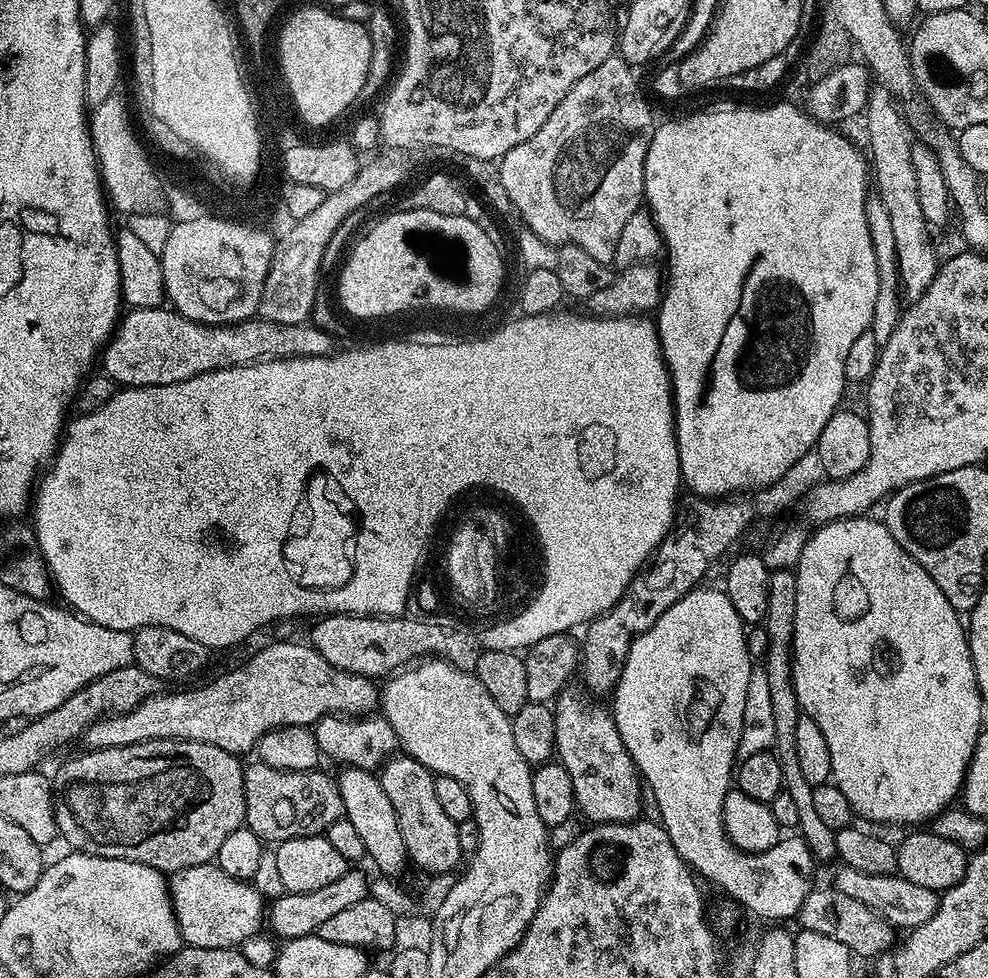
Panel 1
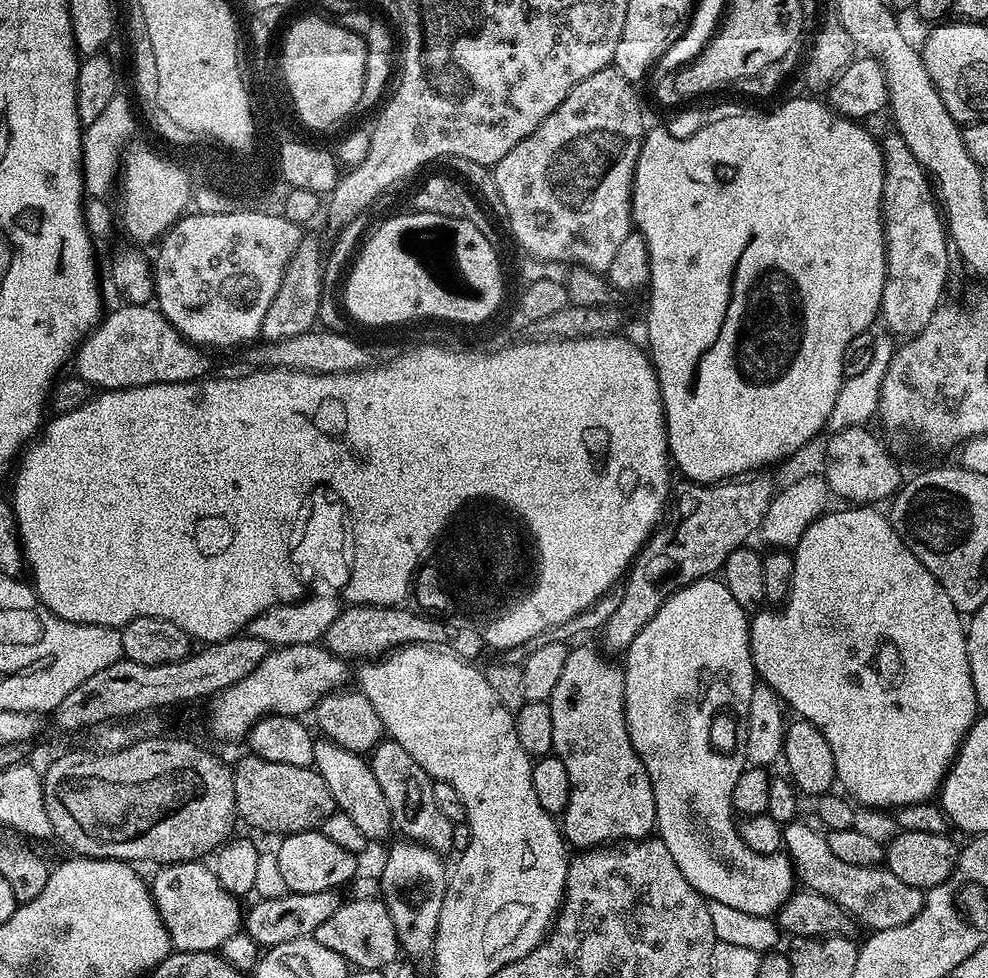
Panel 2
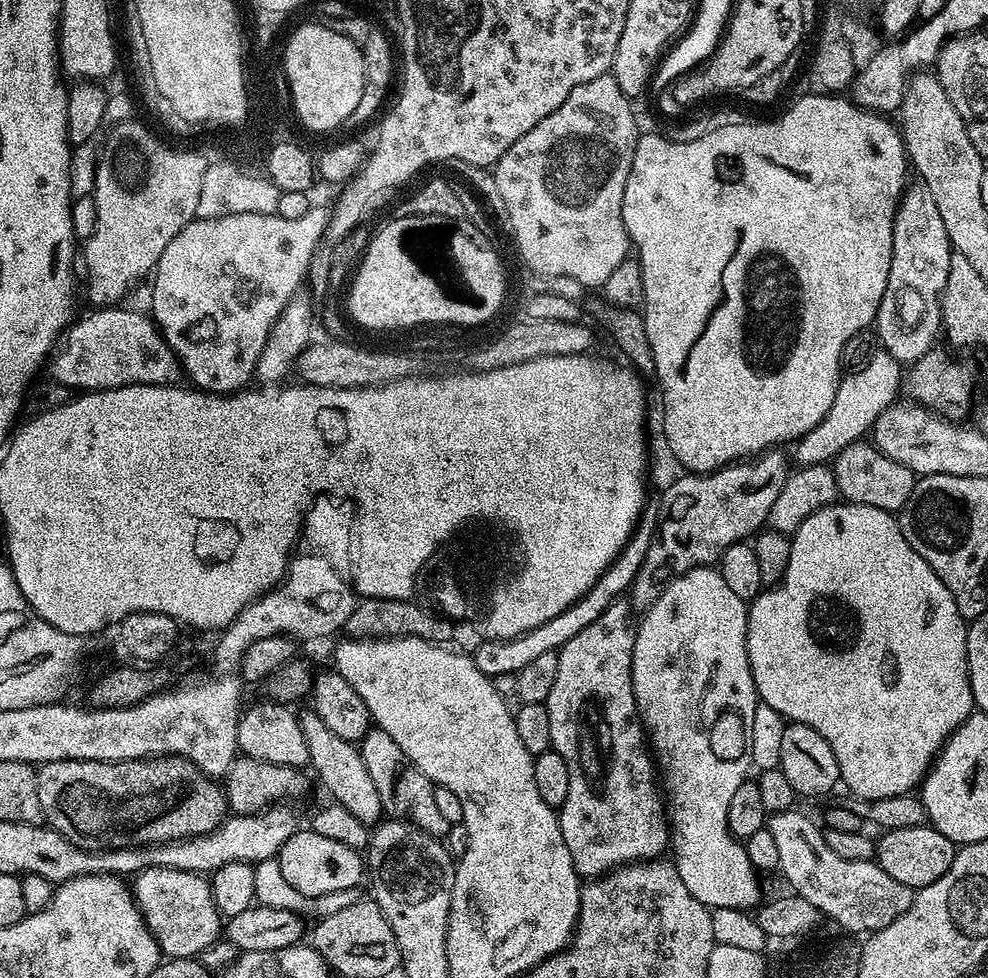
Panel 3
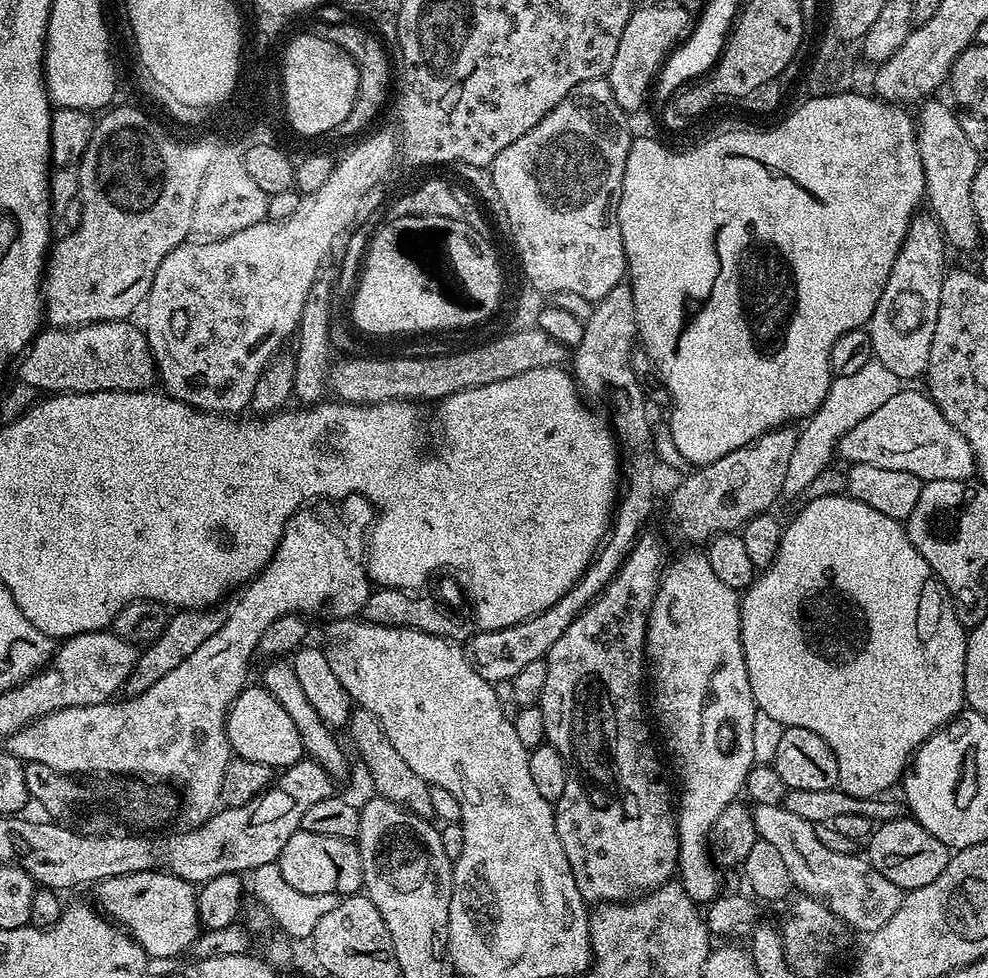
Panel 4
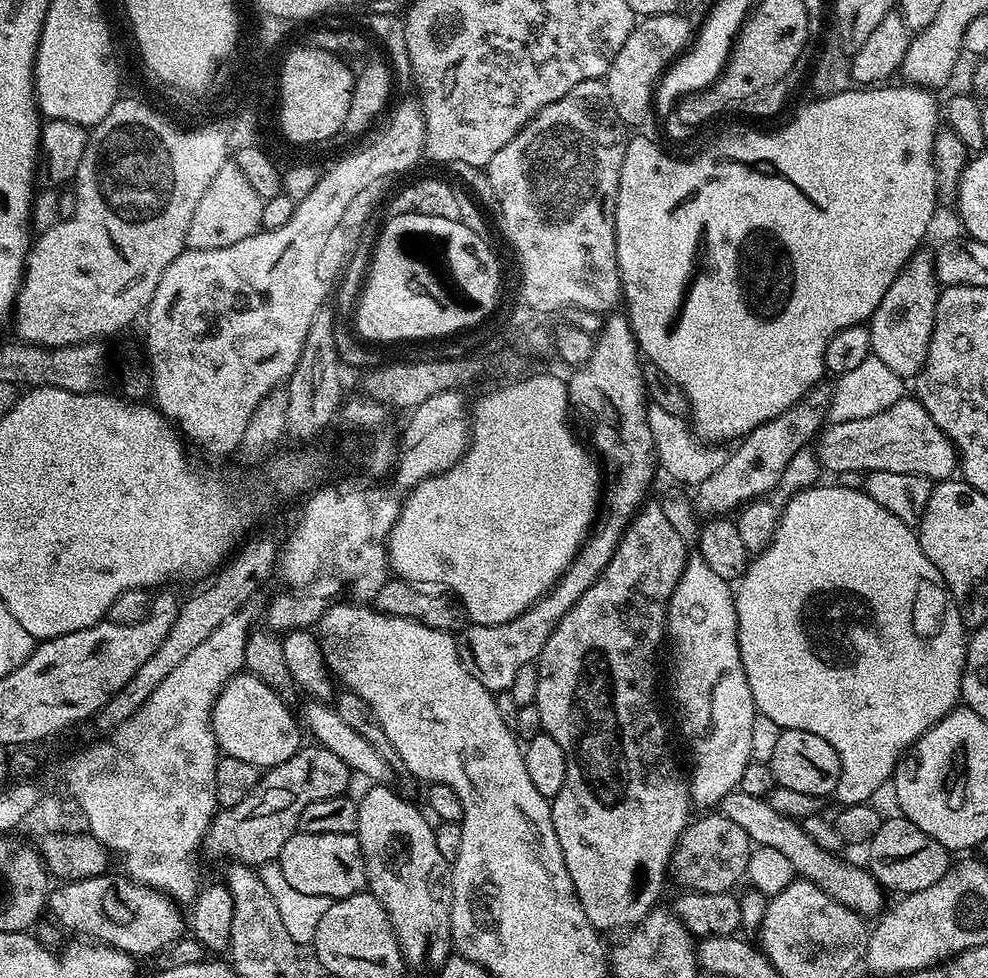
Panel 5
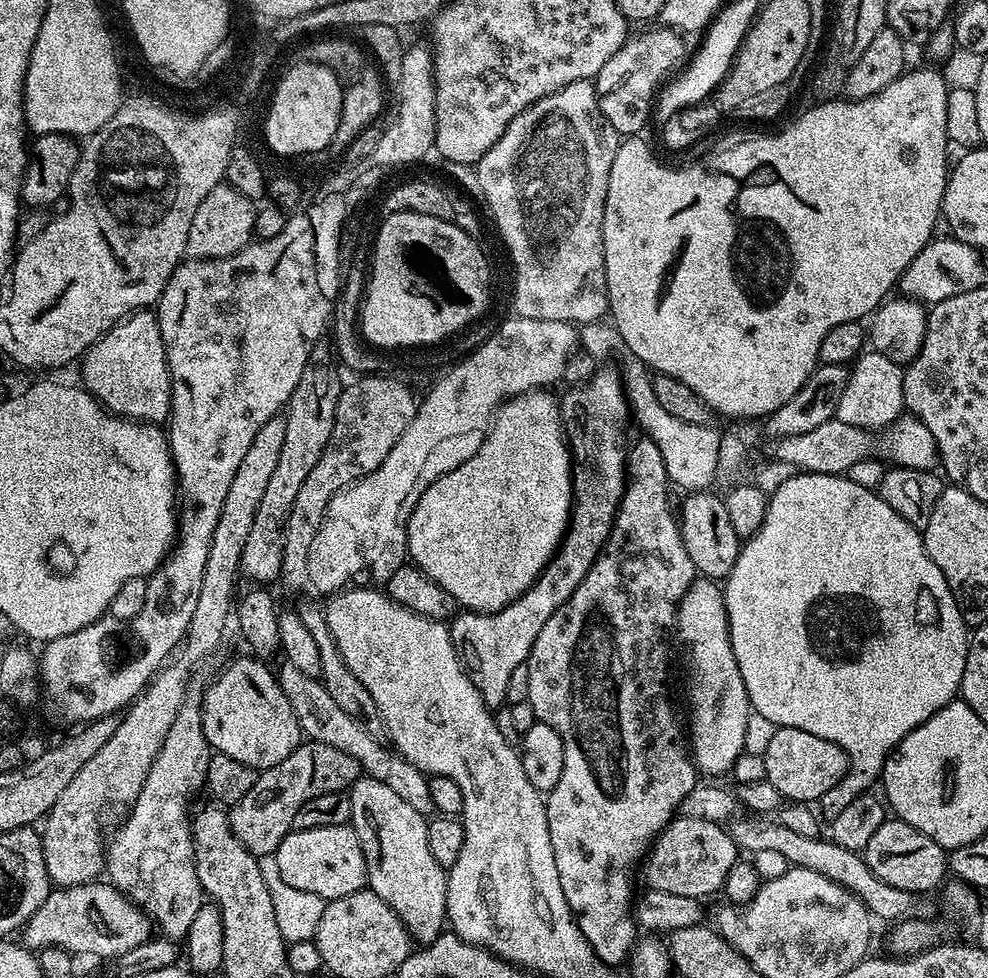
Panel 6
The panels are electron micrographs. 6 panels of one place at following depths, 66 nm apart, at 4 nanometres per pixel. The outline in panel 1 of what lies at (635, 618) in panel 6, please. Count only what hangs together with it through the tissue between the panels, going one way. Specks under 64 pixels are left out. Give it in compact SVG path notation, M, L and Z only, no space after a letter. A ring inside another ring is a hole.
M569 686L556 697L554 701L554 711L556 714L556 756L559 763L563 764L564 769L570 774L570 782L574 782L574 794L576 795L576 803L578 812L588 819L592 824L625 824L628 820L635 820L641 815L640 812L640 788L642 790L642 777L636 770L636 763L630 758L630 754L626 750L626 746L622 742L622 734L618 734L618 726L614 722L611 711L607 707L604 708L600 704L595 704L590 697L584 696L585 689L583 687Z

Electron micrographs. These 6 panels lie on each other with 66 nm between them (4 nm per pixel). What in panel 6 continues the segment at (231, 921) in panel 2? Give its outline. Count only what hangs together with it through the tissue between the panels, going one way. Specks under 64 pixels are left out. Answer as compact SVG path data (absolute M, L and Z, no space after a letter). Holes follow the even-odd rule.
M110 882L53 887L48 897L24 923L22 943L33 950L61 948L80 956L117 958L146 943L154 932L147 912Z

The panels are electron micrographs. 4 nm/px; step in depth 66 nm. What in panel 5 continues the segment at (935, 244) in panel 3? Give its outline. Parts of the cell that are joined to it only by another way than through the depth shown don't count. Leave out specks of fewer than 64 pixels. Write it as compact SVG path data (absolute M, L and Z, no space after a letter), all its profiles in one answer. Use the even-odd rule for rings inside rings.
M918 250L908 260L904 272L894 280L882 302L875 308L867 327L873 357L903 380L913 379L925 364L940 293L935 259L930 252L924 251Z

